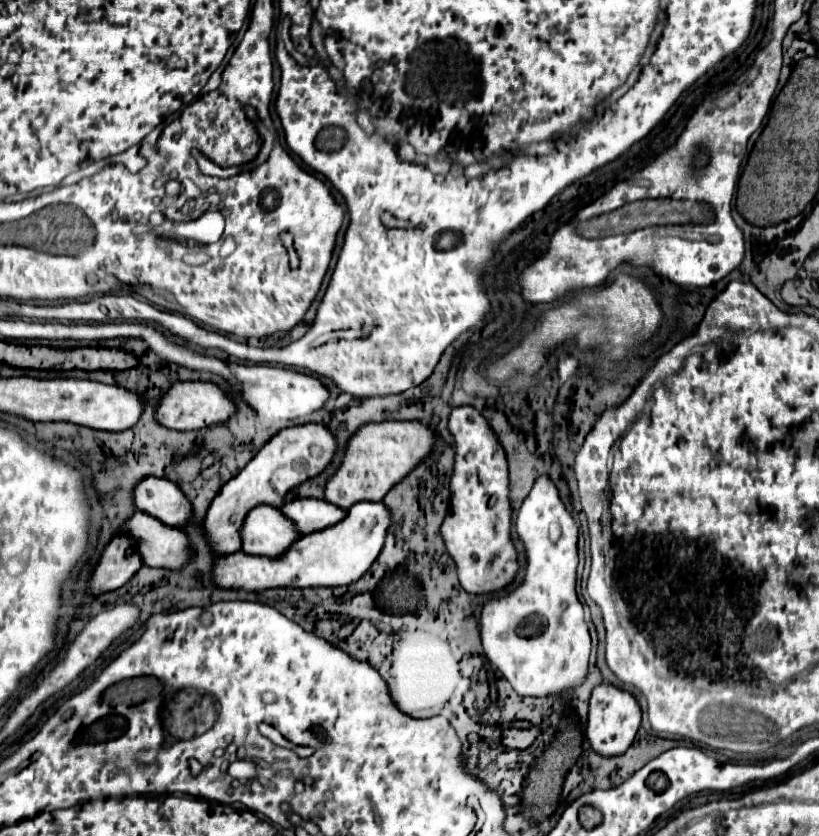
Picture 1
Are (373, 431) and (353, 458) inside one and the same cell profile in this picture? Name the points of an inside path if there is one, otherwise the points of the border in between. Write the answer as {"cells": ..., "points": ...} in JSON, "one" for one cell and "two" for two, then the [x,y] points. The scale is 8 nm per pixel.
{"cells":"one","points":[[357,443]]}

